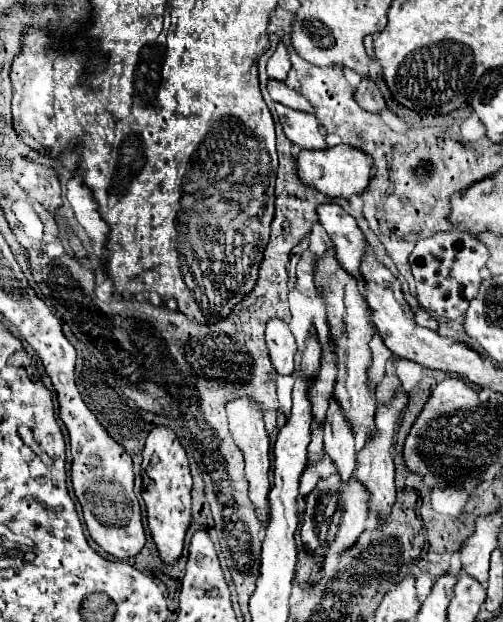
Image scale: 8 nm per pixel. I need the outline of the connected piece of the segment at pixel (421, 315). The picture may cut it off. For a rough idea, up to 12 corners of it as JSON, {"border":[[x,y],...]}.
{"border":[[425,309],[415,311],[415,323],[431,331],[439,329],[439,323]]}

